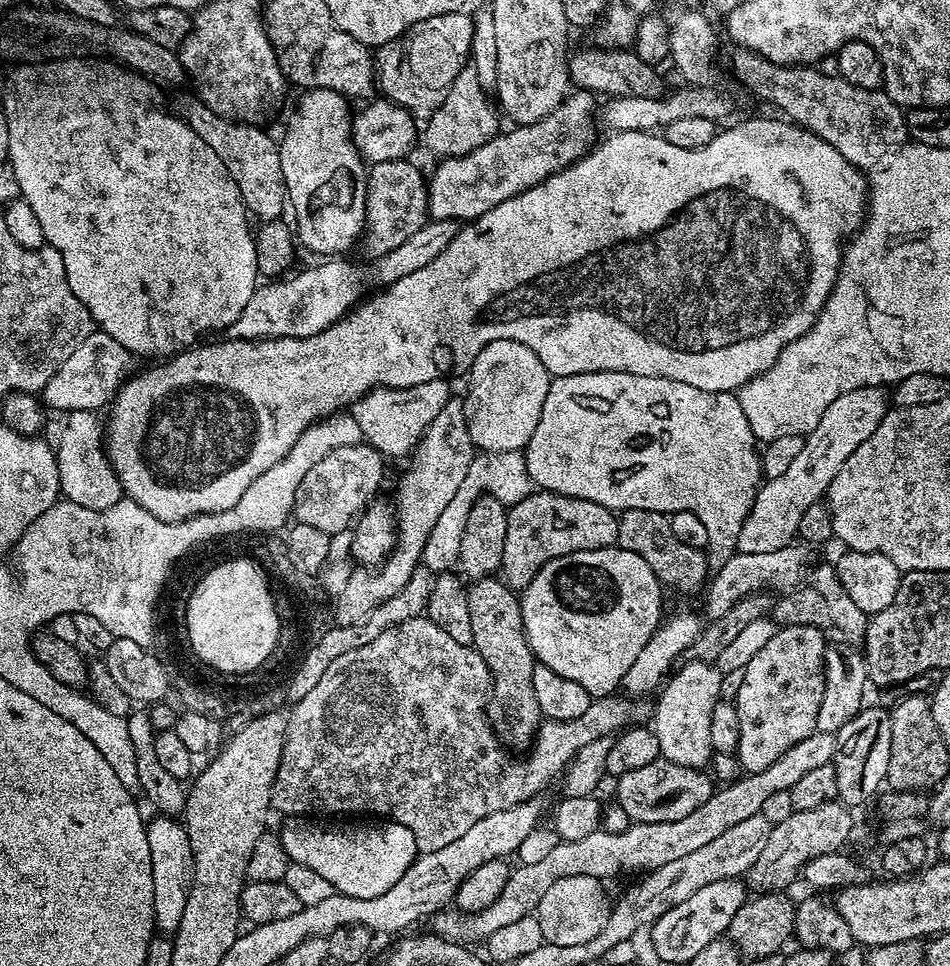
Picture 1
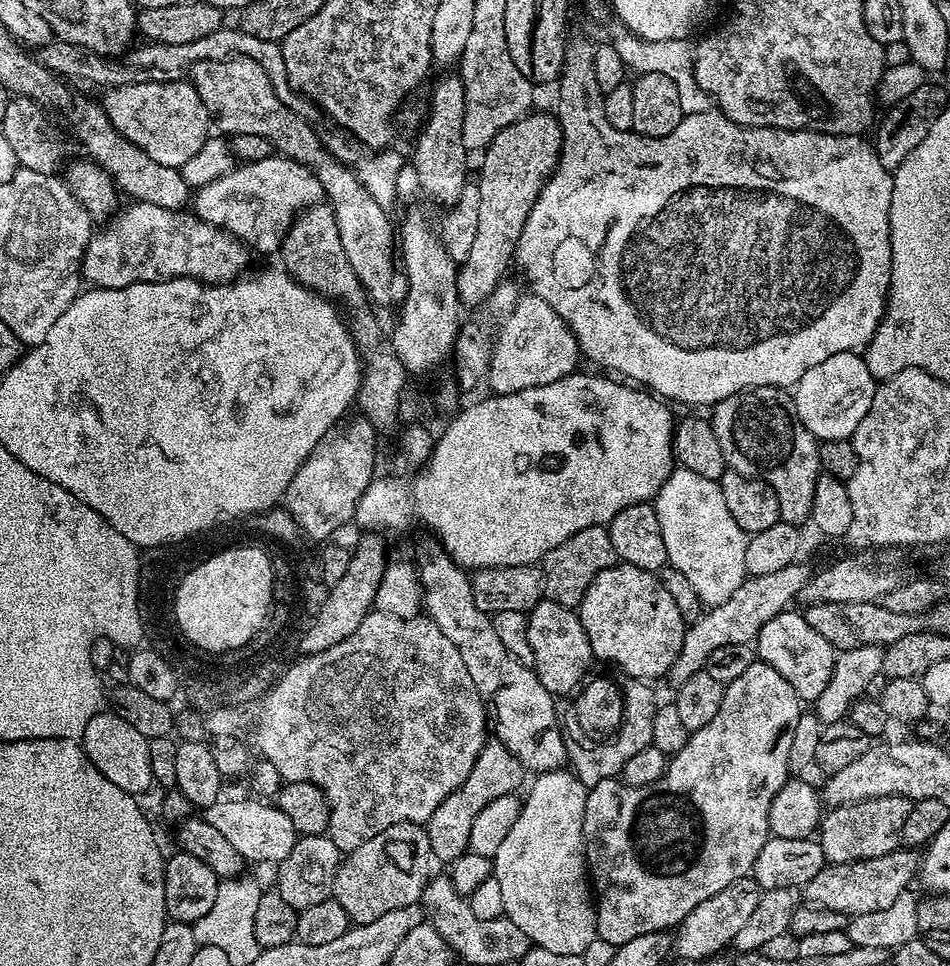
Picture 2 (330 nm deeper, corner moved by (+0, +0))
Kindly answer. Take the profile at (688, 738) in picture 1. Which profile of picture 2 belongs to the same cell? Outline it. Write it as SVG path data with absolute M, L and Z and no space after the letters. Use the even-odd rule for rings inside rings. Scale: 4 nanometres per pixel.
M673 467L654 498L654 507L670 567L690 581L706 606L726 602L748 576L746 546L750 536L726 510L726 498L722 498L719 483L702 478L693 470Z

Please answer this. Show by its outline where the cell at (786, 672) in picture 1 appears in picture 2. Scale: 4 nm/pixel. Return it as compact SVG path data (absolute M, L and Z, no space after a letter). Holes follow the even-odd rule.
M763 662L748 664L732 681L727 681L722 707L718 714L702 730L689 735L686 746L671 756L667 768L664 769L664 777L645 788L626 786L619 779L613 778L598 782L588 789L586 798L586 810L582 818L582 834L584 835L584 859L590 873L590 884L594 889L594 903L596 906L596 934L599 939L617 946L630 942L630 938L638 938L638 934L650 934L651 932L663 932L675 929L694 906L706 902L706 898L714 898L730 882L738 882L745 879L751 873L758 852L765 846L770 833L768 830L768 815L770 814L770 802L774 802L774 794L782 790L782 786L790 778L788 771L788 755L790 754L790 742L794 738L794 728L798 718L802 714L802 701L796 695L796 691L774 670L774 666Z

